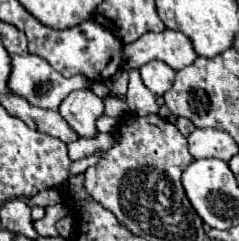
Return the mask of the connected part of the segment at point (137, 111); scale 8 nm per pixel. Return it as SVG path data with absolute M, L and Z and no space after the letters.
M128 69L130 75L130 85L128 85L128 93L126 93L126 103L130 107L130 111L134 115L150 115L150 113L158 113L160 105L156 103L154 95L146 89L146 85L140 79L140 71L138 69Z

